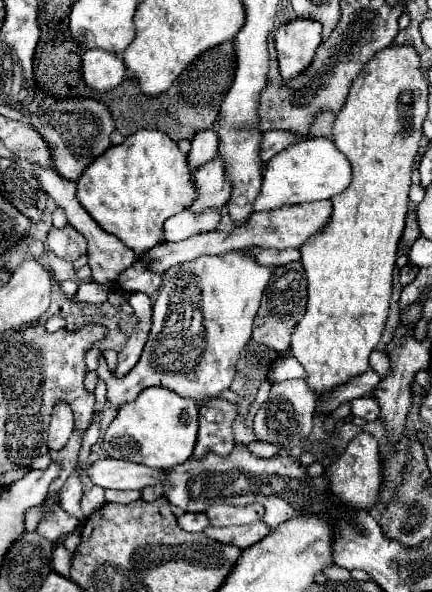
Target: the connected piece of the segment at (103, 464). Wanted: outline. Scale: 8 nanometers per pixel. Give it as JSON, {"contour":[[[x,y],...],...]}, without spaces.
{"contour":[[[110,457],[98,459],[86,469],[90,481],[102,489],[144,489],[158,481],[158,473],[162,473],[162,469],[150,469]]]}

